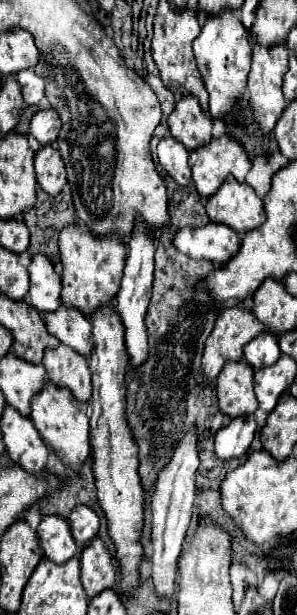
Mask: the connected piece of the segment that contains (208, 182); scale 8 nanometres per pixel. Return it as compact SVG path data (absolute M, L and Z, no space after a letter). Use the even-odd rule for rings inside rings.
M223 135L213 139L209 145L191 151L189 167L193 173L195 191L201 199L209 199L213 191L221 187L227 175L233 175L243 183L251 169L251 161L237 141Z

